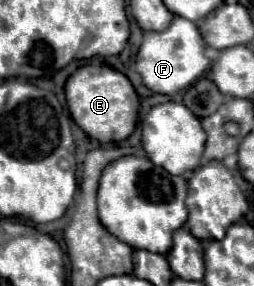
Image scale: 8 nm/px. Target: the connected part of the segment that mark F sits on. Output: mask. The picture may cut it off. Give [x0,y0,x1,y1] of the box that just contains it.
[137,16,209,94]

